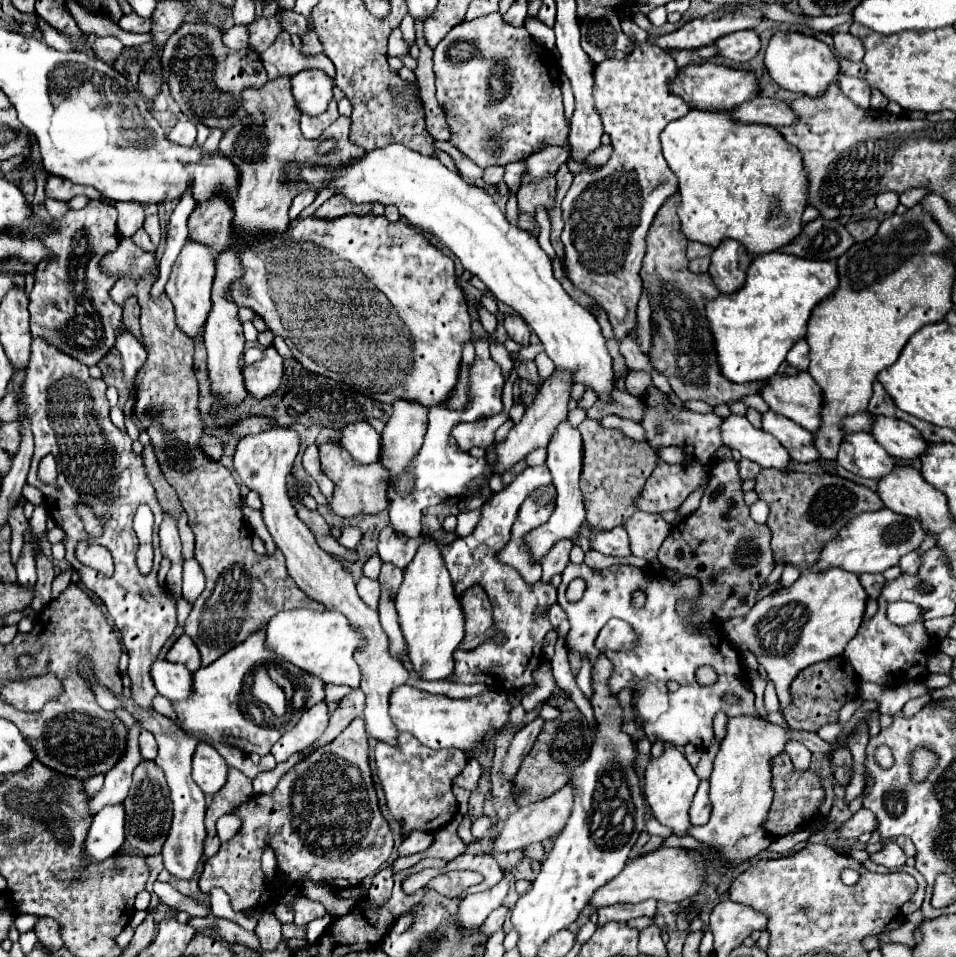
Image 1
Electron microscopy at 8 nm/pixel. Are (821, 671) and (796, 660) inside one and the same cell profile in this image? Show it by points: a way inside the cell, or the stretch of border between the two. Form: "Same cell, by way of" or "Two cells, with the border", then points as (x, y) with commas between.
Two cells, with the border (783, 711), (787, 711), (789, 707), (792, 707), (793, 700), (790, 686), (794, 678), (804, 668), (816, 662), (823, 662), (824, 660), (843, 655)

